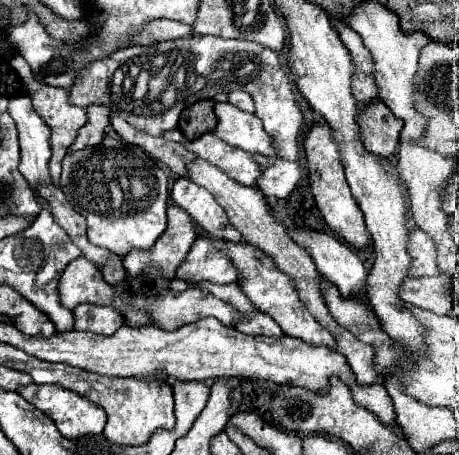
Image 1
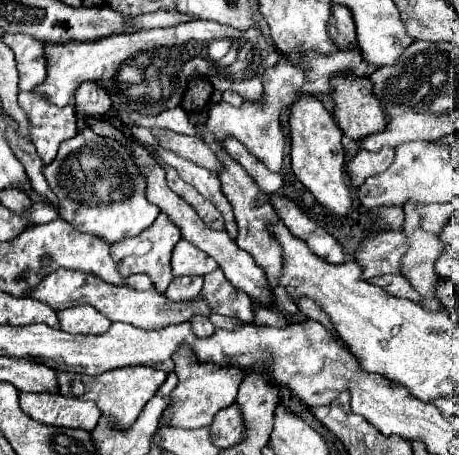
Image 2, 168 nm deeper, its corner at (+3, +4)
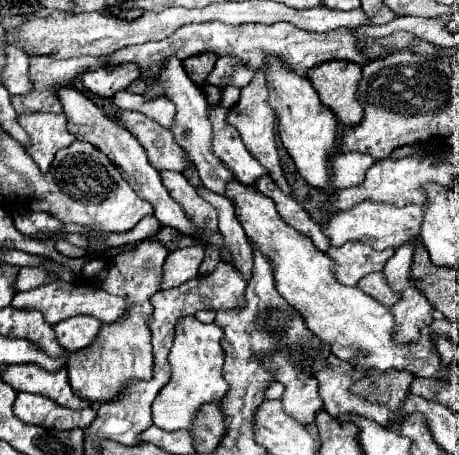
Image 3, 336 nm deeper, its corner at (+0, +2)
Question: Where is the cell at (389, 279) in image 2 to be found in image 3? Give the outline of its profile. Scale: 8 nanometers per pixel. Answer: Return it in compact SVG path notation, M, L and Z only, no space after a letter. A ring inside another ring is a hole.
M374 272L374 274L364 276L364 280L360 280L358 288L362 292L370 294L372 298L376 298L378 302L382 302L384 306L394 306L400 300L400 294L390 288L390 284L382 272Z

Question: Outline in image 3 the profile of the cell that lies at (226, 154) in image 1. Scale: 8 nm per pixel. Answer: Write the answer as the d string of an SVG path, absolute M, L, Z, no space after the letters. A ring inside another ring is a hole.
M118 110L118 118L132 134L136 134L138 142L144 144L148 160L154 164L154 168L184 172L192 164L190 154L180 148L180 144L176 144L168 128L156 124L154 120L148 120L140 112Z

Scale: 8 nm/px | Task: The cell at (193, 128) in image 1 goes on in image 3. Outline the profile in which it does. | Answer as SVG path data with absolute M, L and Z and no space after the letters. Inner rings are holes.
M200 54L200 56L186 58L186 60L182 62L182 66L184 66L184 70L188 72L190 80L192 80L196 86L200 86L200 88L206 84L206 78L208 78L208 74L212 72L214 64L216 64L216 56L214 56L214 54Z

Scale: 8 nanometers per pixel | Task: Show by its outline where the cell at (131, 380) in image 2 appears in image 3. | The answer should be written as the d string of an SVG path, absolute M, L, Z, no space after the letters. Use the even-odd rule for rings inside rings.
M146 238L134 244L134 248L120 252L108 260L110 262L108 278L100 286L110 294L128 298L128 316L124 316L116 324L102 326L98 338L90 346L78 350L76 356L72 356L72 362L68 364L68 378L74 394L80 396L82 400L88 400L90 404L112 402L120 398L120 394L130 382L150 380L154 376L152 372L154 360L152 360L152 344L150 344L152 332L148 328L148 320L154 312L150 298L156 292L160 292L162 270L168 254L170 250L162 242L154 238Z

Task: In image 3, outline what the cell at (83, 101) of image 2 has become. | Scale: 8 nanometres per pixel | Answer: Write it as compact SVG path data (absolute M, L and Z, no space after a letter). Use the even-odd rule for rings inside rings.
M124 64L124 66L100 68L96 72L86 72L82 76L82 84L94 96L112 98L116 92L126 90L128 84L132 84L138 76L140 72L134 64Z

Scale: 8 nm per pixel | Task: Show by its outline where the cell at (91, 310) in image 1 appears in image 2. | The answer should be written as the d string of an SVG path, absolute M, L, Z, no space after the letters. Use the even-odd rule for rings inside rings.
M73 306L57 312L59 328L69 334L101 334L111 322L101 312L93 310L93 306Z

